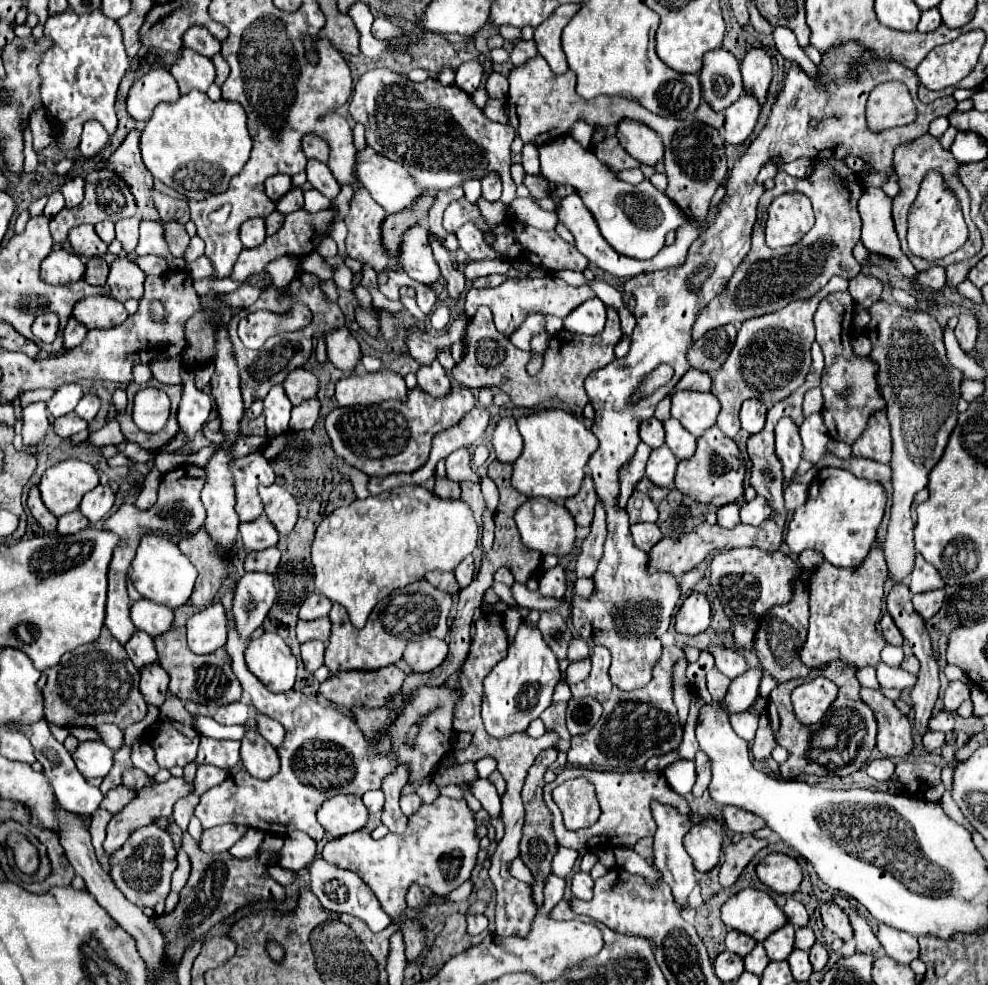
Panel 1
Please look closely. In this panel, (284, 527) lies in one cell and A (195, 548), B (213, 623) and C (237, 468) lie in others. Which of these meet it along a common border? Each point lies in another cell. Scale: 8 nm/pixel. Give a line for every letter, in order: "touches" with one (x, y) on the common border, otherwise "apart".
A: apart
B: apart
C: touches (260, 497)

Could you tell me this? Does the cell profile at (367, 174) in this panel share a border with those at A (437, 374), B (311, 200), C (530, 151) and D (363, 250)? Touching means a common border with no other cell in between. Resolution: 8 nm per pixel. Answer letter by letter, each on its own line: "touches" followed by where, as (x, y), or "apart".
A: apart
B: apart
C: apart
D: touches (374, 199)

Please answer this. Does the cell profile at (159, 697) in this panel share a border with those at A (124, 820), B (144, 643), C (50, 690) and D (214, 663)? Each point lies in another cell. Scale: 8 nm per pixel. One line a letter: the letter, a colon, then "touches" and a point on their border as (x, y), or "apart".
A: apart
B: touches (148, 665)
C: touches (140, 691)
D: touches (166, 674)

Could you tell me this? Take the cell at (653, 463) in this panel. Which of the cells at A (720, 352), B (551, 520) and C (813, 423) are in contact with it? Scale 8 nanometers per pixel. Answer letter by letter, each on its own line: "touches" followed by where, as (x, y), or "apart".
A: apart
B: apart
C: apart

